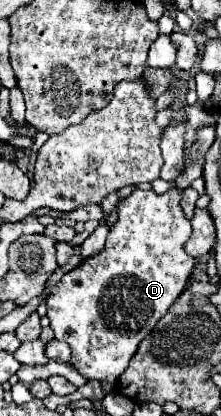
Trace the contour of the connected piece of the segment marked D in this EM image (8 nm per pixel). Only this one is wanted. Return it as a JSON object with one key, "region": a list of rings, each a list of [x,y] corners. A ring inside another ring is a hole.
{"region":[[[172,181],[172,187],[162,195],[152,189],[134,189],[128,197],[120,199],[118,219],[110,227],[110,235],[106,239],[104,249],[98,255],[84,259],[74,271],[66,273],[60,285],[48,297],[46,305],[50,327],[54,329],[58,341],[66,341],[70,345],[72,365],[86,379],[106,381],[116,387],[118,377],[126,371],[128,361],[136,353],[138,343],[154,329],[158,319],[166,315],[166,311],[184,291],[196,261],[184,251],[184,243],[192,233],[192,225],[180,207],[182,193],[184,189],[180,189],[176,181]]]}

